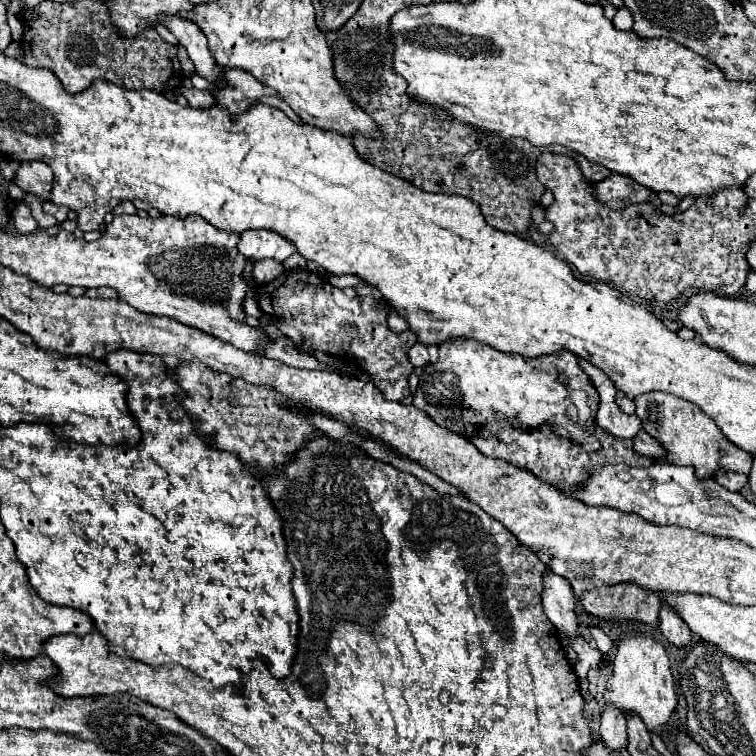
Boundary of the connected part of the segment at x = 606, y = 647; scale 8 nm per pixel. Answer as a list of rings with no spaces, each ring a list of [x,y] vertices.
[[[590,627],[590,632],[594,636],[597,649],[602,652],[603,656],[606,656],[612,648],[611,639],[604,633],[601,628]]]

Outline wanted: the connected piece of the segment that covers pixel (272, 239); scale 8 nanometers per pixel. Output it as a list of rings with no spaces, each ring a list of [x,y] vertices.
[[[247,230],[241,234],[241,240],[237,244],[239,252],[251,260],[263,260],[273,258],[277,262],[283,262],[295,252],[295,246],[291,242],[283,242],[279,234],[271,234],[267,230]]]

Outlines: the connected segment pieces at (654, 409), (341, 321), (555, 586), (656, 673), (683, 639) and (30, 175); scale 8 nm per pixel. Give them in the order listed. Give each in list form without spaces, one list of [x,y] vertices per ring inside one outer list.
[[[663,392],[643,394],[643,398],[637,398],[635,404],[643,430],[651,434],[657,442],[661,442],[661,446],[665,448],[665,456],[661,458],[663,462],[677,466],[693,466],[695,476],[699,480],[713,478],[719,470],[731,470],[741,474],[747,474],[747,470],[751,470],[753,456],[745,450],[739,450],[737,446],[731,446],[723,438],[715,422],[711,422],[711,418],[707,418],[707,414],[699,410],[699,406]]]
[[[301,270],[301,272],[283,272],[269,284],[257,286],[259,306],[265,314],[295,326],[305,342],[303,350],[321,350],[331,356],[349,356],[363,368],[363,372],[373,376],[375,386],[389,401],[402,401],[411,395],[409,379],[413,364],[409,362],[407,350],[415,344],[411,332],[393,332],[387,326],[389,304],[371,284],[359,284],[351,288],[335,288],[327,280],[321,280],[319,274]]]
[[[551,570],[543,572],[541,602],[543,602],[543,610],[545,610],[547,618],[553,622],[553,626],[559,632],[565,632],[565,636],[579,634],[577,616],[573,612],[575,594],[571,590],[571,584],[563,576],[553,574]]]
[[[629,634],[617,648],[613,662],[613,676],[607,680],[603,692],[603,704],[613,704],[623,716],[639,716],[649,732],[655,732],[663,738],[663,726],[669,724],[671,714],[677,706],[675,682],[671,676],[669,656],[665,648],[645,634]]]
[[[661,608],[661,616],[659,616],[659,628],[663,632],[663,636],[667,638],[669,644],[677,646],[677,648],[685,648],[691,644],[693,636],[691,630],[687,630],[687,626],[683,626],[683,620],[677,614],[667,612],[667,608]]]
[[[23,162],[19,166],[13,182],[29,194],[49,200],[51,184],[53,184],[53,170],[43,162]]]

